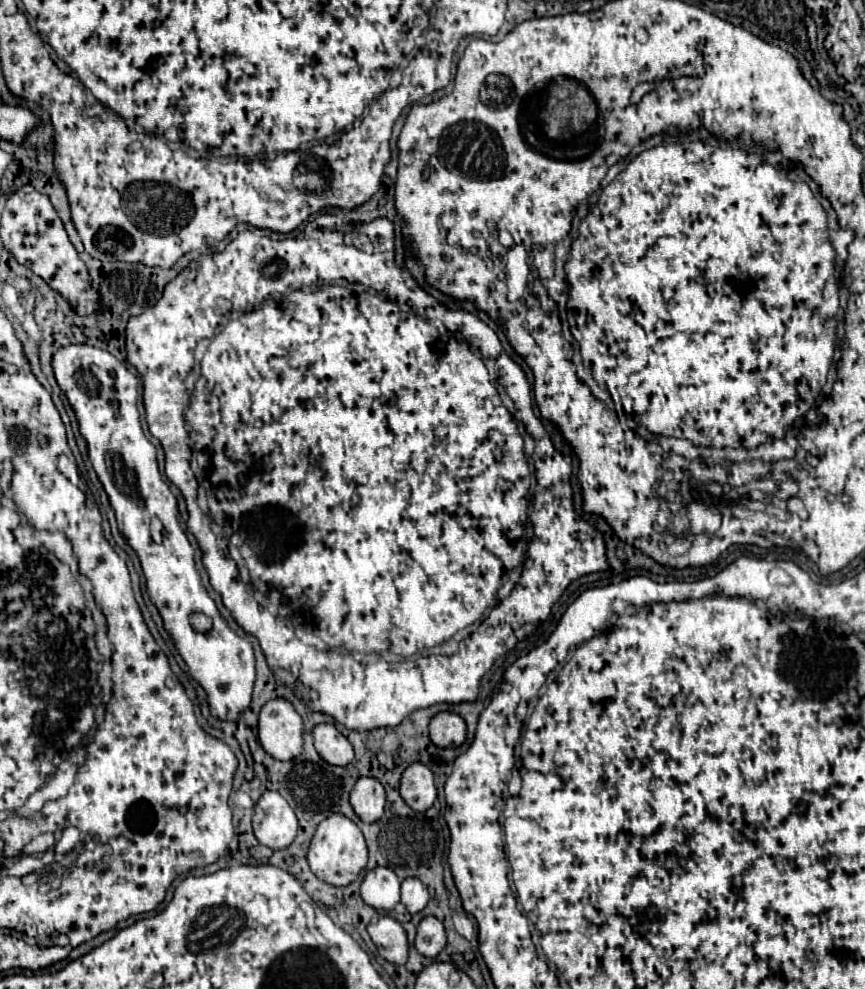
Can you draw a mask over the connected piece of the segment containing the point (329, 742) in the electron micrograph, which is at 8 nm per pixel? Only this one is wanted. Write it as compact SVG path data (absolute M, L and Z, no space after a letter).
M318 724L314 728L314 746L328 764L346 766L354 760L354 748L334 724Z

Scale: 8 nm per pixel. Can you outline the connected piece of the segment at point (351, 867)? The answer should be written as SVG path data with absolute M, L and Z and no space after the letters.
M332 814L318 824L308 848L308 864L318 880L328 882L332 886L346 886L354 882L356 876L366 868L366 860L368 848L364 842L364 834L350 818L342 814Z

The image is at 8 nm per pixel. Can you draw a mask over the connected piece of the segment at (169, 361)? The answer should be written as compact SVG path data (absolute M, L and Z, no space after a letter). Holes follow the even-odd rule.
M378 218L378 220L374 220L374 222L370 222L370 224L346 224L346 226L340 226L340 228L334 228L334 230L324 230L324 228L318 228L318 230L314 230L314 232L312 232L312 234L310 234L310 236L306 236L306 238L302 238L302 236L296 236L296 238L284 238L284 240L270 240L270 238L258 238L258 236L254 236L254 234L252 234L252 232L250 232L250 230L242 230L242 232L240 232L240 234L238 234L238 238L236 238L236 240L234 240L234 242L230 242L230 244L228 244L228 246L226 246L226 250L224 250L224 252L220 252L220 254L214 254L214 256L206 256L206 258L204 258L204 260L202 260L202 262L200 262L200 266L198 266L198 272L196 272L196 278L194 278L194 280L192 280L192 282L188 282L188 280L186 280L186 276L184 276L184 274L182 274L182 276L178 276L178 278L176 278L176 280L172 280L172 282L170 282L170 284L168 284L168 286L166 286L166 288L164 288L164 294L162 294L162 300L158 300L158 304L156 304L156 306L154 306L154 308L146 308L146 312L142 312L142 316L136 316L136 318L134 318L134 320L130 320L130 322L128 322L128 328L126 328L126 350L128 350L128 362L130 362L130 364L132 364L132 366L136 366L136 370L138 370L138 374L140 374L140 376L142 376L142 386L144 386L144 408L146 408L146 420L148 420L148 428L150 428L150 434L152 434L152 436L154 436L154 438L158 438L158 440L160 440L160 444L162 444L162 448L164 448L164 452L166 452L166 476L168 476L168 478L170 478L170 482L172 482L172 484L174 484L174 486L178 486L178 488L180 488L180 490L182 490L182 494L184 494L184 498L186 498L186 506L188 506L188 516L190 516L190 518L188 518L188 528L190 528L190 530L192 530L192 534L194 534L194 536L196 536L196 538L198 538L198 544L200 544L200 548L202 548L202 550L204 550L204 558L202 558L202 560L204 560L204 566L206 566L206 570L208 570L208 574L210 574L210 584L212 584L212 588L214 588L214 590L216 590L216 592L218 592L218 594L220 594L220 596L222 596L222 600L224 600L224 606L226 606L226 608L230 608L230 610L232 610L232 614L234 614L234 618L236 618L236 622L238 622L238 624L240 624L240 626L242 626L242 628L244 628L244 630L246 630L246 632L250 632L250 634L254 634L254 636L256 636L256 638L258 638L258 640L260 640L260 646L262 646L262 652L264 652L264 656L266 656L266 662L268 662L268 666L270 666L270 669L271 669L271 668L272 668L272 669L271 669L271 671L272 671L272 672L273 672L273 670L274 670L274 669L283 669L283 668L290 668L290 672L292 672L292 674L294 674L294 676L296 676L296 678L298 678L298 680L300 680L300 682L302 682L302 684L304 684L304 696L305 696L305 690L307 690L307 691L308 691L308 693L309 693L309 694L310 694L310 699L311 699L311 693L312 693L312 692L314 692L314 690L316 690L316 692L318 692L318 700L316 700L316 702L314 702L314 701L312 701L312 700L311 700L311 702L310 702L310 704L309 704L309 706L308 706L308 705L307 705L307 707L308 707L308 708L309 708L309 709L310 709L310 710L318 710L318 712L324 712L324 714L330 714L330 716L332 716L332 718L336 718L336 720L338 720L338 722L340 722L340 724L344 724L344 726L346 726L346 728L350 728L350 730L372 730L372 728L380 728L380 726L396 726L396 724L400 724L400 722L402 722L402 718L404 718L404 716L408 716L408 714L410 714L410 712L414 712L414 710L418 710L418 708L428 708L428 706L432 706L432 704L440 704L440 702L448 702L448 704L458 704L458 702L474 702L474 700L476 700L476 696L478 696L478 684L480 684L480 678L482 678L482 676L484 676L484 672L486 672L486 670L488 670L488 668L490 668L490 666L492 666L492 664L494 664L494 660L496 660L496 658L498 658L498 656L500 656L500 654L504 654L504 652L506 652L506 650L510 650L510 648L514 648L514 646L516 646L516 638L514 638L514 628L512 628L512 626L524 626L524 624L529 624L529 623L532 623L532 624L539 624L539 623L541 623L541 622L544 622L544 621L545 621L545 620L547 620L547 618L548 618L548 614L550 614L550 608L552 608L552 604L554 604L554 602L556 602L556 600L558 600L558 598L560 598L560 596L562 596L562 594L564 594L564 590L566 590L566 588L568 588L568 584L570 584L570 582L572 582L572 580L576 580L576 578L580 578L580 576L584 576L584 574L592 574L592 572L600 572L600 570L606 570L606 568L608 568L608 562L606 562L606 546L604 546L604 540L602 540L602 534L600 534L600 532L598 532L598 530L596 530L596 528L592 528L592 526L590 526L590 524L586 524L586 522L584 522L584 520L582 520L582 518L580 518L580 516L578 516L578 514L576 514L576 512L574 512L574 502L572 502L572 486L570 486L570 472L572 472L572 460L570 460L570 456L562 456L562 454L560 454L560 452L556 452L556 450L554 450L554 446L552 446L552 442L550 442L550 436L548 436L548 432L546 432L546 430L544 430L544 426L542 426L542 422L540 422L540 420L538 420L538 418L536 418L536 416L534 416L534 412L532 412L532 404L530 404L530 386L528 386L528 380L526 380L526 376L524 376L524 372L522 372L522 368L520 368L520 366L518 366L518 364L516 364L516 362L514 362L514 360L512 360L512 358L510 358L510 356L508 356L508 354L506 354L506 352L504 352L504 348L502 348L502 344L500 344L500 340L498 340L498 336L496 336L496 334L494 334L494 330L492 330L492 328L488 328L488 326L486 326L486 324L484 324L484 322L482 322L482 320L480 320L480 318L478 318L478 316L474 316L474 314L466 314L466 312L464 312L464 310L463 310L463 309L455 309L455 310L453 310L453 309L448 309L448 308L446 308L446 307L445 307L445 306L443 306L443 305L442 305L442 304L441 304L441 303L439 303L439 302L436 302L436 300L434 300L434 297L432 297L432 296L431 296L431 295L430 295L430 294L426 294L426 292L422 292L422 290L420 290L420 288L418 288L418 284L416 284L416 282L414 282L414 280L412 280L412 276L410 276L410 274L408 274L408 272L404 272L404 270L400 270L400 268L396 268L396 264L394 264L394 226L392 226L392 222L390 222L390 220L386 220L386 218ZM332 278L346 278L346 280L348 280L348 282L350 282L350 284L360 284L360 286L364 286L364 288L366 288L366 290L368 290L368 288L374 288L374 290L376 290L376 292L380 292L380 294L382 294L382 296L386 296L386 300L380 300L380 298L378 298L378 296L374 296L374 294L370 294L370 292L354 292L354 290L352 290L352 288L328 288L328 284L330 284L330 282L332 282ZM288 288L292 288L292 292L290 292L290 294L288 294L288 296L282 296L282 300L280 300L280 302L276 302L276 300L268 300L268 302L264 302L264 300L266 300L266 298L268 298L268 296L270 296L270 294L272 294L272 292L280 292L280 294L284 294L284 292L286 292L286 290L288 290ZM222 300L224 300L224 302L228 302L228 304L230 304L230 306L232 306L232 312L234 312L234 315L235 315L235 314L242 314L242 316L240 316L240 318L236 318L236 320L232 320L232 322L230 322L230 324L228 324L228 326L226 326L226 330L222 330L222 332L220 332L220 334L218 334L218 336L216 336L216 338L214 338L214 340L212 340L212 342L210 342L210 346L208 346L208 350L206 350L206 349L207 349L207 346L204 346L204 344L203 344L203 345L202 345L202 344L201 344L201 345L199 345L199 347L198 347L198 348L196 348L196 342L198 342L198 340L204 340L204 338L212 338L212 336L214 336L214 332L216 332L216 330L218 330L218 324L220 324L220 322L222 322L222 320L225 320L225 323L226 323L226 324L227 324L227 322L228 322L228 320L229 320L229 318L232 318L232 316L229 316L229 317L224 317L224 314L222 314L222 308L220 308L220 304L218 304L218 302L222 302ZM402 304L404 304L404 306L408 306L408 308L412 308L412 312L410 312L410 310L402 310L402 308L400 308L400 306L402 306ZM470 348L476 348L476 350L480 350L480 354L482 354L482 356L484 356L484 358L492 358L492 360L490 360L490 359L487 359L487 369L488 369L488 370L486 370L486 366L484 366L484 364L482 364L482 360L480 360L480 358L476 358L476 356L474 356L474 354L472 354L472 352L470 352ZM488 372L489 372L489 375L490 375L490 376L491 376L491 378L492 378L492 379L496 379L496 378L497 378L497 377L498 377L498 382L500 382L500 384L502 384L502 386L504 386L504 390L506 390L506 394L508 394L508 396L510 396L510 398L512 398L512 402L514 402L514 416L516 416L516 420L518 420L518 429L519 429L519 431L520 431L520 432L521 432L521 433L522 433L522 436L523 436L523 440L524 440L524 448L523 448L523 450L524 450L524 452L525 452L525 453L526 453L526 454L527 454L527 455L528 455L528 456L529 456L529 455L530 455L530 454L531 454L531 453L532 453L532 456L530 456L530 458L532 458L532 464L536 464L536 478L531 478L531 484L530 484L530 468L528 468L528 462L526 462L526 456L524 456L524 452L522 452L522 436L520 436L520 434L518 434L518 430L516 430L516 422L514 422L514 420L512 420L512 416L510 416L510 412L508 412L508 408L506 408L506 406L504 406L504 404L502 404L502 400L500 400L500 396L498 396L498 392L496 392L496 388L494 388L494 384L492 384L492 382L490 382L490 376L488 376ZM186 420L188 420L188 424L190 424L190 426L192 426L192 432L190 432L190 434L188 434L188 430L186 430ZM188 436L192 436L192 440L194 440L194 444L196 444L196 450L198 450L198 464L200 464L200 468L202 468L202 472L204 472L204 478L206 478L206 484L210 484L210 490L208 490L208 508L210 508L210 516L212 516L212 518L214 518L214 520L216 520L216 522L218 522L218 524L222 524L222 526L224 526L224 528L226 528L226 530L228 530L228 528L230 528L230 530L228 530L228 532L230 532L230 534L232 534L232 536L234 536L234 538L236 538L236 540L238 540L238 546L240 546L240 552L242 552L242 556L244 556L244 560L246 560L246 566L248 566L248 570L250 570L250 576L252 576L252 578L254 578L254 582L256 582L256 588L260 588L260 590L264 590L264 592L278 592L278 594L280 594L280 596L270 596L270 602L272 602L272 604L274 604L274 606L276 606L276 608L278 608L278 612L280 612L280 614L284 614L284 618L286 618L286 620L288 620L288 622L292 622L292 624L294 624L294 626L302 626L302 628L304 628L304 630L310 630L310 632L316 632L316 634L318 634L318 636L320 636L320 638L322 638L322 641L323 641L323 642L324 642L324 644L325 644L325 645L326 645L326 647L328 647L328 648L329 648L329 649L331 649L331 650L318 650L318 648L312 648L312 646L308 646L308 644L304 644L304 642L300 642L300 638L298 638L298 636L296 636L296 632L294 632L294 630L292 630L292 628L288 628L288 626L284 626L284 620L282 620L282 618L278 618L278 616L272 616L272 614L270 614L270 612L268 612L268 608L264 608L264 606L260 606L260 604L258 604L258 602L256 602L256 600L254 600L254 588L252 588L252 586L248 586L248 584L244 584L244 582L242 582L242 580L240 580L240 576L238 576L238 566L236 566L236 562L234 562L234 560L230 560L230 558L226 558L226 552L228 552L228 548L226 548L226 542L222 542L222 538L218 538L218 536L216 536L216 534L214 534L214 532L212 532L212 528L210 528L210 524L212 524L212 518L210 518L210 516L208 516L208 514L206 514L206 512L202 512L202 510L200 510L200 506L198 506L198 500L196 500L196 490L198 490L198 480L196 480L196 476L194 476L194 472L192 472L192 468L190 468L190 446L188 446ZM528 486L530 486L530 488L529 488L529 492L530 492L530 494L532 494L532 493L533 493L533 491L534 491L534 498L532 498L532 514L530 514L530 522L532 522L532 526L534 526L534 536L532 536L532 540L530 540L530 542L528 542L528 546L526 546L526 558L524 558L524 570L522 570L522 569L513 569L513 570L512 570L512 568L516 568L516 566L518 566L518 562L520 562L520 558L522 558L522 552L524 552L524 544L520 544L520 540L522 540L522 538L524 538L524 530L526 530L526 514L528 514ZM492 606L494 606L494 610L492 610L492 612L490 612L490 616L488 616L488 618L486 618L486 620L484 620L484 622L482 622L482 624L480 624L480 626L478 626L478 630L474 630L474 632L472 632L472 634L470 634L470 636L467 636L467 637L465 637L465 636L464 636L464 629L465 629L465 628L466 628L466 626L470 626L470 624L474 624L474 622L476 622L476 620L478 620L478 618L480 618L480 616L482 616L482 614L484 614L484 612L486 612L486 610L488 610L488 608L492 608Z

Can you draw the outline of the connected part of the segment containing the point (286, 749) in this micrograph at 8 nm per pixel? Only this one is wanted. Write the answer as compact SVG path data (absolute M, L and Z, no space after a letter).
M278 696L264 704L260 712L258 738L264 750L276 760L292 760L302 752L304 724L290 700Z

